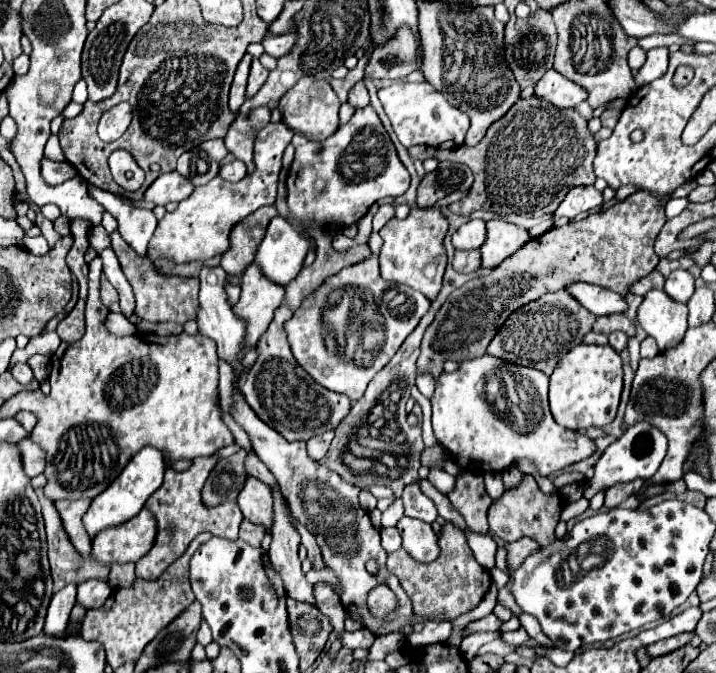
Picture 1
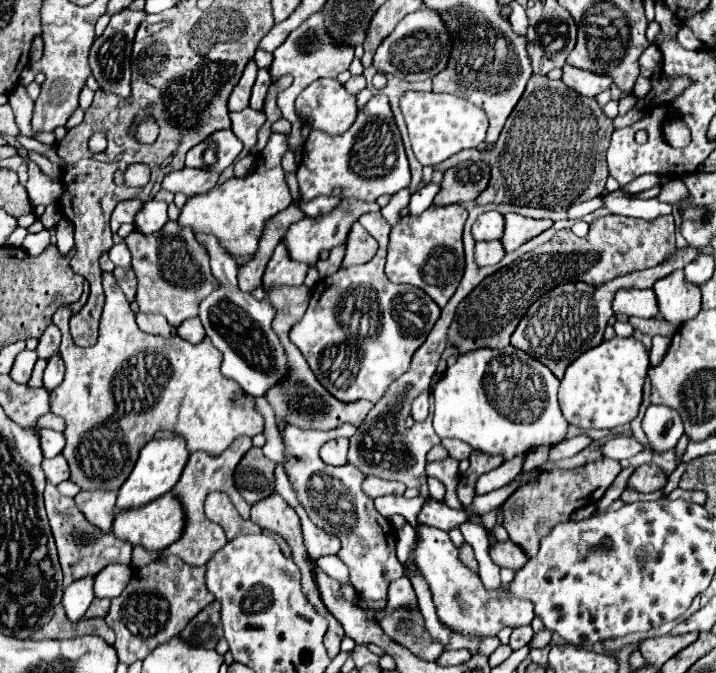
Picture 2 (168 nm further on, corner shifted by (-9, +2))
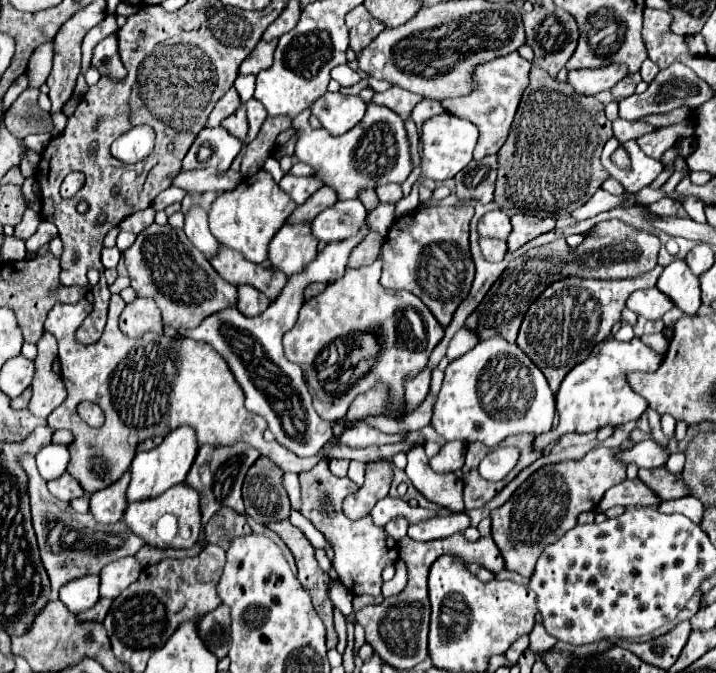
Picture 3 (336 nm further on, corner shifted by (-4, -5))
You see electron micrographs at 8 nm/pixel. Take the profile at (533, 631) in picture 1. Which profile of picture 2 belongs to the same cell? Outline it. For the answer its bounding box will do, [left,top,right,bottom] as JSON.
[416,525,534,635]

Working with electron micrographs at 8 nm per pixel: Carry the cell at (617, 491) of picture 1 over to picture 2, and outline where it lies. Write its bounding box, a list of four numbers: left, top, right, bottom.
[628,463,668,493]

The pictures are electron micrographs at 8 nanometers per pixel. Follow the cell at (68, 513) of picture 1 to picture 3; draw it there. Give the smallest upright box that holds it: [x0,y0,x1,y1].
[91,470,131,524]

